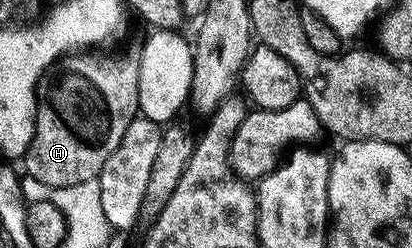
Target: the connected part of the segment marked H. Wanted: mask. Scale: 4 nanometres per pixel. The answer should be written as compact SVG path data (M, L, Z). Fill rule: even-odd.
M66 53L57 60L56 65L51 65L42 72L38 79L37 93L38 103L34 106L34 136L28 145L24 156L24 164L26 163L25 174L31 179L40 181L44 185L52 187L71 187L72 185L80 185L81 183L93 183L97 180L98 174L104 169L104 161L108 161L108 157L112 157L112 153L116 149L116 145L120 145L120 137L124 137L124 129L128 129L128 125L139 114L138 109L138 60L126 55L122 55L117 59L114 55L76 55L78 53Z

